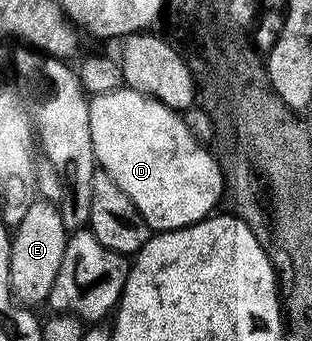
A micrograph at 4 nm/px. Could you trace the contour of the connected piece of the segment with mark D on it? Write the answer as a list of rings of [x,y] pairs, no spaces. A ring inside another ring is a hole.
[[[121,89],[91,96],[90,137],[94,145],[99,170],[105,171],[130,197],[153,232],[177,231],[207,219],[217,210],[216,202],[226,191],[226,175],[221,164],[199,143],[191,126],[171,107],[162,105],[157,99],[143,95],[141,91]]]

